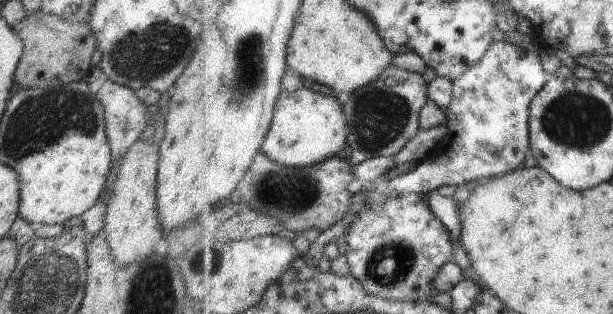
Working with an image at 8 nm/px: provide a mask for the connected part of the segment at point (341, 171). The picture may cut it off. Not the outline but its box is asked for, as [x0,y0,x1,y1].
[235,151,357,233]

